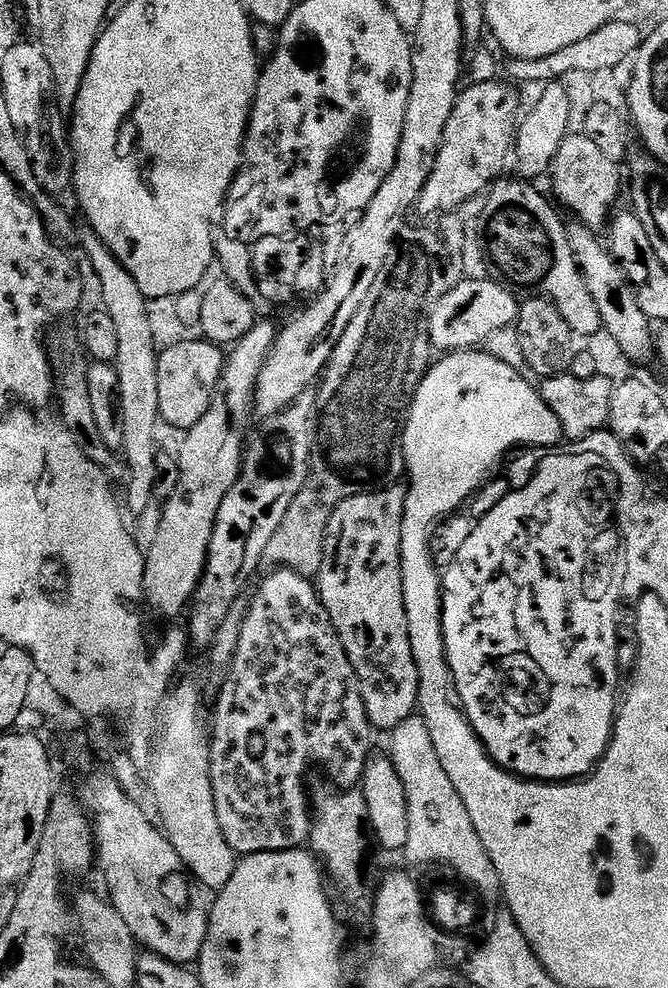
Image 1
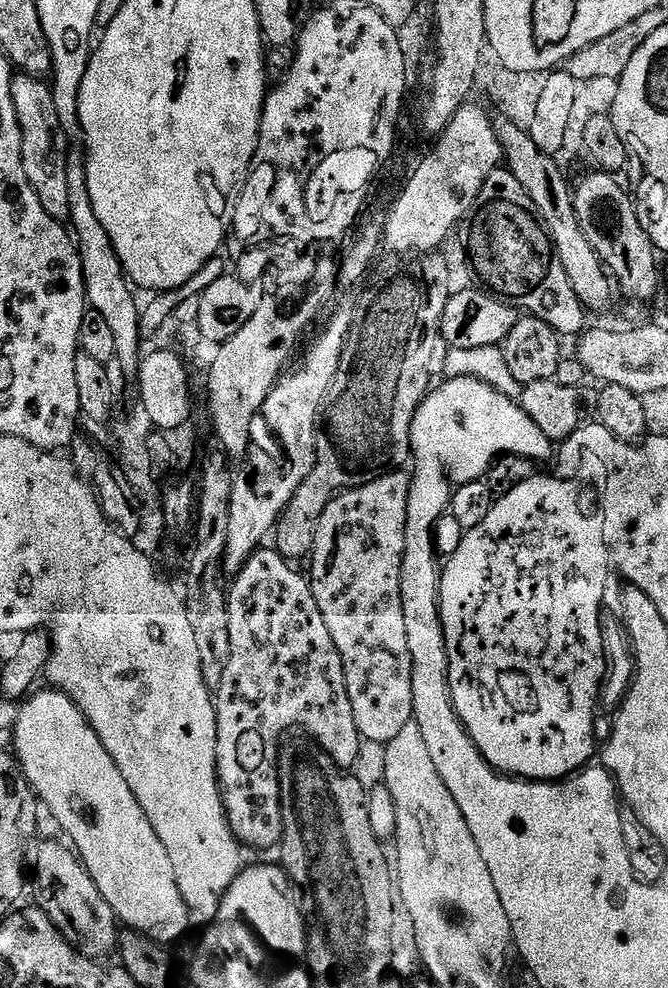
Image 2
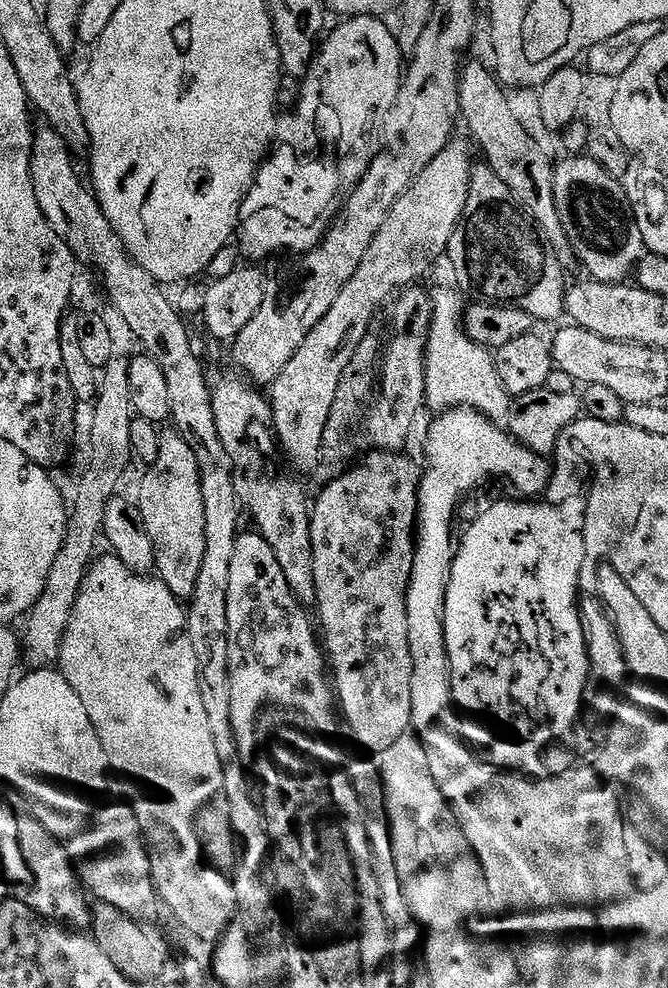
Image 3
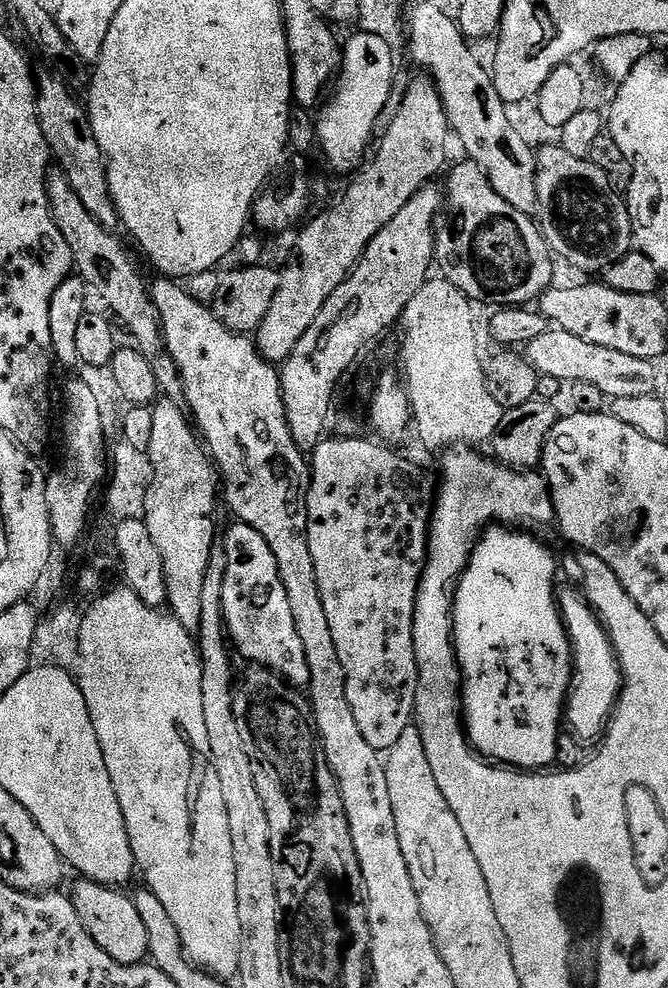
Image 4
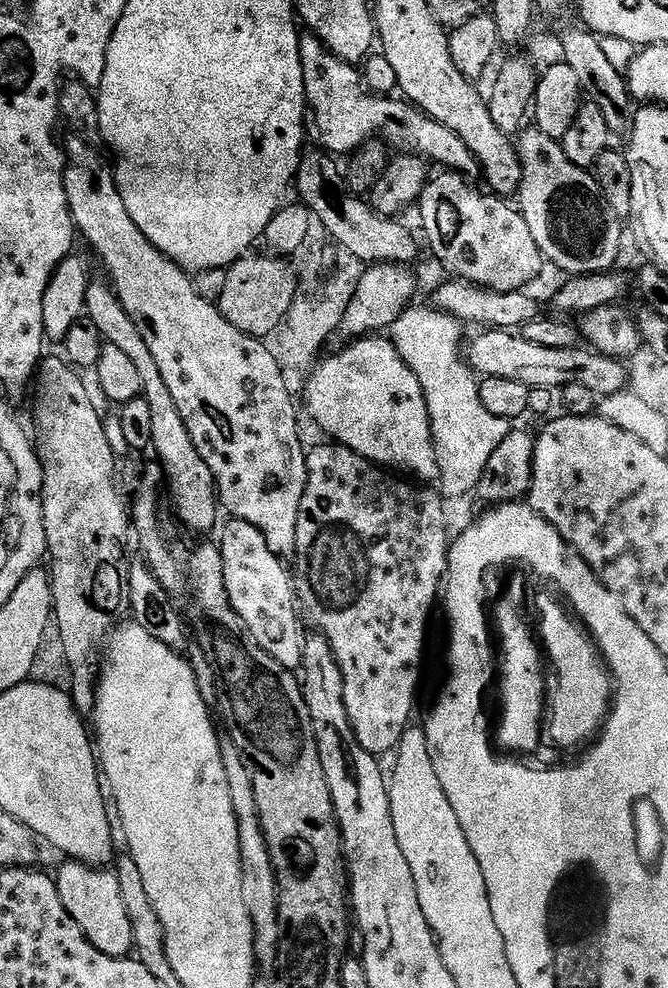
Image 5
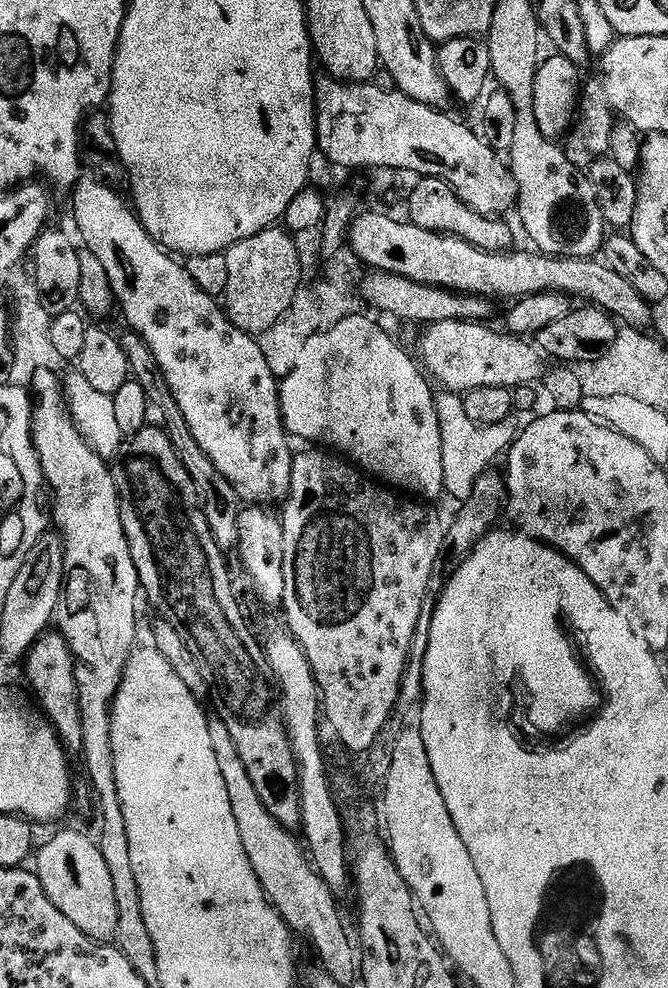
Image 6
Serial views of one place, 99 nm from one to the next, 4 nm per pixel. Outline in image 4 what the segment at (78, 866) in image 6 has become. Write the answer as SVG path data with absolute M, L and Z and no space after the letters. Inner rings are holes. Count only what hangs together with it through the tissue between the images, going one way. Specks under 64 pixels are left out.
M81 879L80 885L70 892L70 899L76 905L78 918L86 926L90 938L114 958L114 962L123 964L142 964L149 959L146 925L135 908L131 895L123 896L123 891L107 884L96 884L92 880Z

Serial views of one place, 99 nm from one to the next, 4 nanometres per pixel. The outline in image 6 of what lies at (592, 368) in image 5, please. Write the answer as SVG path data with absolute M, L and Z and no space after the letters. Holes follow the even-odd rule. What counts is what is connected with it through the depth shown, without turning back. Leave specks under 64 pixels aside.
M451 320L430 324L423 329L424 337L420 340L419 359L427 375L437 385L440 383L441 389L457 394L474 392L479 388L515 390L527 384L535 384L545 375L545 361L527 339L511 334L502 336L488 327L492 326L484 322Z

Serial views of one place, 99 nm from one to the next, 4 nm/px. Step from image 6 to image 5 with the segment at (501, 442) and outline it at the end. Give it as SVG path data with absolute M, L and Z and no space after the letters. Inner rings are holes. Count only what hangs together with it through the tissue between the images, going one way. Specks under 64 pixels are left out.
M409 306L392 323L390 339L406 366L414 370L418 386L422 386L440 467L438 488L451 501L467 492L468 495L475 493L486 462L490 462L490 454L498 450L498 442L510 431L510 422L506 418L494 418L494 414L482 406L477 373L462 355L462 344L460 348L461 321L435 306L416 307Z

